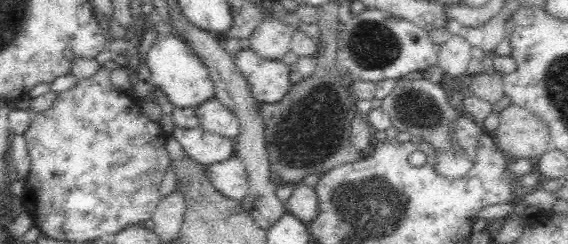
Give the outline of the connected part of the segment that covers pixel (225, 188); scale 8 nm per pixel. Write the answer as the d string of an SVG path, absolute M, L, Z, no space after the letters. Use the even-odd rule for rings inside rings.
M236 155L226 162L210 165L208 171L209 181L226 198L241 201L248 194L248 173L242 160Z

